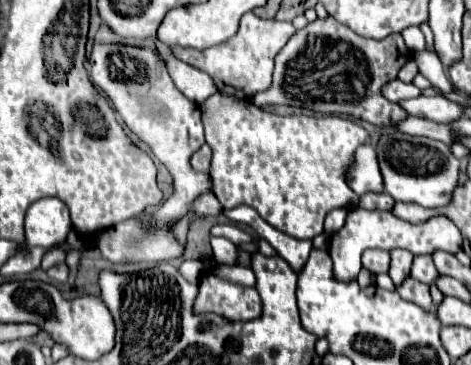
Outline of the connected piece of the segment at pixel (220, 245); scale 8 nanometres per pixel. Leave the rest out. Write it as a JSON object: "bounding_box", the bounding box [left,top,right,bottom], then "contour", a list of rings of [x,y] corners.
{"bounding_box":[211,237,237,265],"contour":[[[211,237],[211,247],[213,247],[213,261],[223,265],[237,263],[237,247],[231,241],[221,237]]]}

